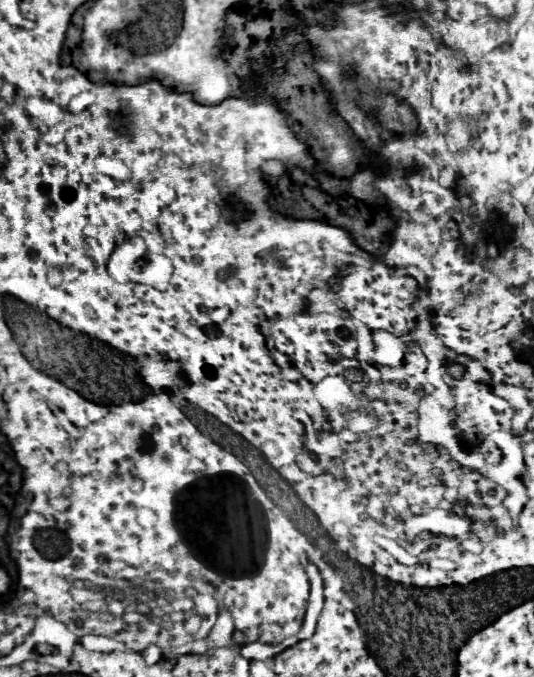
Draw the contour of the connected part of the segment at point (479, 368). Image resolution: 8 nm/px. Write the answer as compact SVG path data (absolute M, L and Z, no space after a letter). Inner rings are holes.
M470 357L473 359L473 362L475 362L474 365L465 365L466 370L470 371L470 376L474 381L477 382L485 382L487 384L490 384L490 372L492 374L492 371L488 371L486 367L484 367L484 363L480 361L480 359L476 359L476 357ZM489 372L489 373L485 373ZM487 375L487 377L485 376Z

